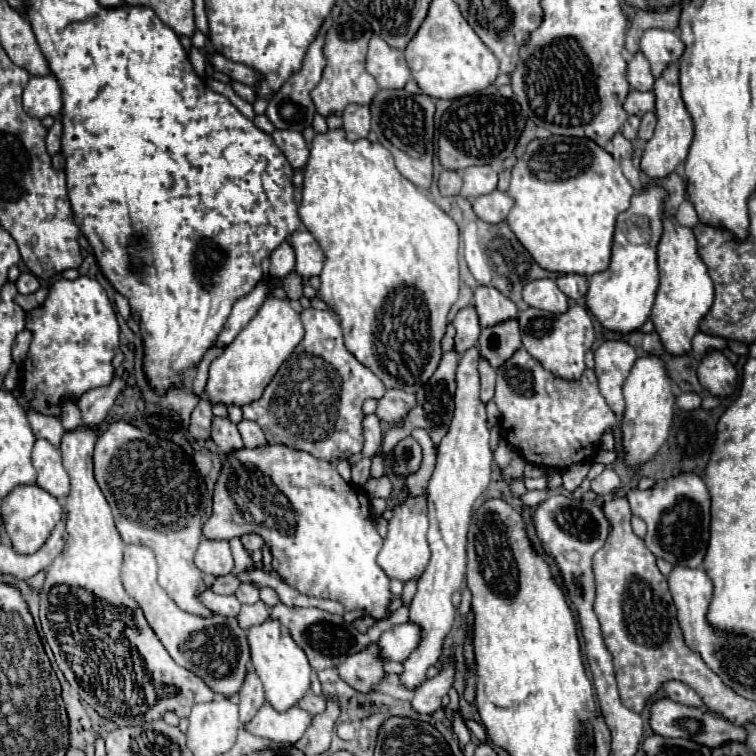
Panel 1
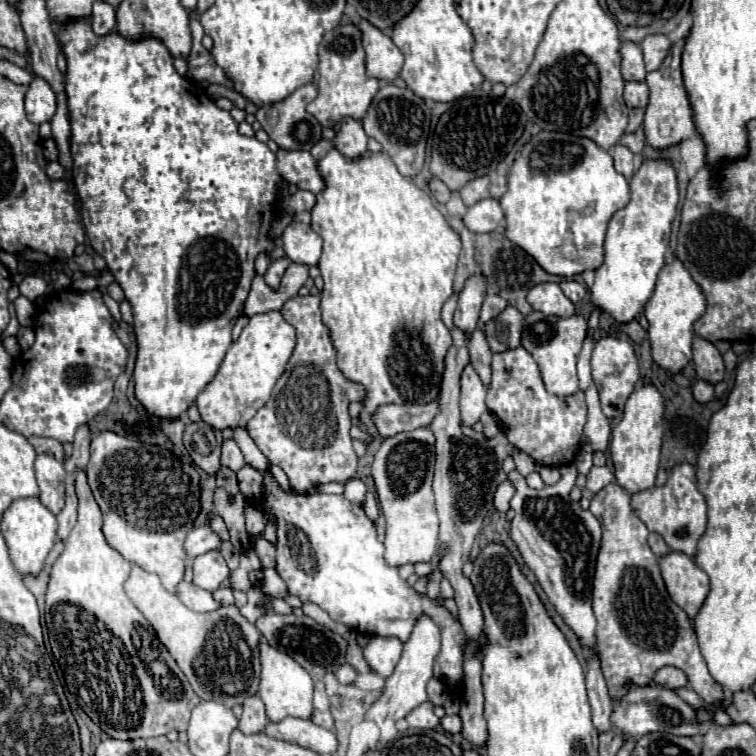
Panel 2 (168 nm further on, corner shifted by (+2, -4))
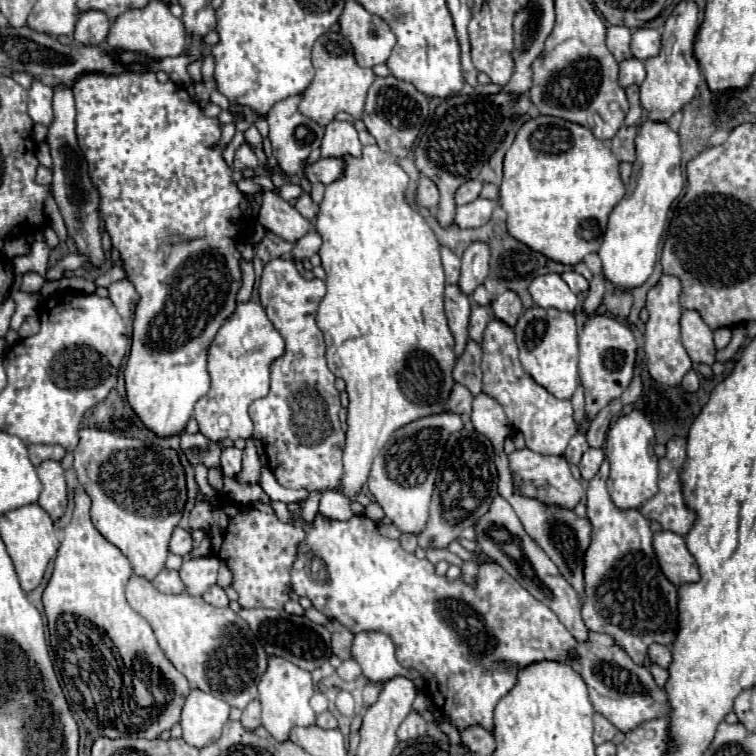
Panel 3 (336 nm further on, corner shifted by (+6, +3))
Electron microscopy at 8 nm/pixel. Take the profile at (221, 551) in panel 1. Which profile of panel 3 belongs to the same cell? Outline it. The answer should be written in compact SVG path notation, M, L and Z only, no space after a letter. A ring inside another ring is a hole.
M217 556L185 560L181 564L181 568L179 568L179 576L181 576L183 584L185 584L187 594L201 596L209 586L213 586L215 580L217 580L219 562L221 560Z

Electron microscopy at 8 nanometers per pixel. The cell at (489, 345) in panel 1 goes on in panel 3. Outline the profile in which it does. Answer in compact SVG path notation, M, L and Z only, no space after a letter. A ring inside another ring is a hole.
M507 290L495 296L495 300L491 302L491 310L499 320L503 320L509 326L515 326L515 322L523 314L523 304L521 304L521 298L513 290Z

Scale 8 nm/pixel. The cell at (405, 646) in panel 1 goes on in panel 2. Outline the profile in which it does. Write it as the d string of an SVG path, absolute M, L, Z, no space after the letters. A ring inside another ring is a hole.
M371 637L371 641L363 649L367 663L381 677L389 677L393 673L401 653L403 643L397 637Z

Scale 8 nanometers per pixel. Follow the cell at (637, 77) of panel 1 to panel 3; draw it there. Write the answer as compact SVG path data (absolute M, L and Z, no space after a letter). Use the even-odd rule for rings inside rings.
M609 26L607 28L607 48L615 56L615 60L627 60L633 54L629 52L631 30L625 26Z

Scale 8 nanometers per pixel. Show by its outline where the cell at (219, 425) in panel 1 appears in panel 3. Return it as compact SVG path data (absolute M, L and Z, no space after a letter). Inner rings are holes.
M233 446L233 448L227 448L227 450L221 454L221 466L223 466L225 476L229 476L229 478L237 478L237 474L243 470L241 456L243 456L243 452L237 450L235 446Z

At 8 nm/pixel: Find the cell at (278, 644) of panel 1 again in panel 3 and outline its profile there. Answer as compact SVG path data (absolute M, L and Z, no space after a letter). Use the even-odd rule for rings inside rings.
M269 656L269 668L261 676L261 682L257 688L259 688L259 702L263 708L261 722L265 730L277 742L289 740L289 734L295 726L313 726L315 724L315 712L309 706L309 698L313 694L311 672L305 672L303 668L297 668L295 664L289 664L289 660Z

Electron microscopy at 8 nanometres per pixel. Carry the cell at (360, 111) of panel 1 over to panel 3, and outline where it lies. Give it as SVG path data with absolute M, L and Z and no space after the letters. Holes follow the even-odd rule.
M333 120L325 126L325 138L321 144L323 158L343 158L343 156L361 156L361 142L357 138L357 130L349 122Z

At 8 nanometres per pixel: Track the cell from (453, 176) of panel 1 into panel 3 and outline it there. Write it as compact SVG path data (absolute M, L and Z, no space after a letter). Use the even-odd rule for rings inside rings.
M419 178L415 202L417 202L417 206L423 206L423 208L435 208L437 206L439 192L437 192L437 186L429 178Z

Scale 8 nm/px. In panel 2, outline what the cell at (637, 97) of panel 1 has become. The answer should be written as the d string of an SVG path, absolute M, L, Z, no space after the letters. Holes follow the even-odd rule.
M625 83L625 103L629 109L645 109L649 101L649 89L645 83Z

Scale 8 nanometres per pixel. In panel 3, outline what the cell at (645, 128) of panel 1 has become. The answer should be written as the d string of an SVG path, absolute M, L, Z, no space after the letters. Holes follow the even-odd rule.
M621 126L617 136L611 140L611 150L619 162L633 162L635 160L635 126Z

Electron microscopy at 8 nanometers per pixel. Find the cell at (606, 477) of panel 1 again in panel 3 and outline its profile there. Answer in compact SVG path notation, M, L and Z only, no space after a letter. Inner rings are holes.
M589 448L589 450L583 454L581 462L579 462L581 476L583 476L585 480L591 480L591 478L599 472L599 466L601 466L601 460L603 460L603 458L605 458L605 454L603 454L601 448Z

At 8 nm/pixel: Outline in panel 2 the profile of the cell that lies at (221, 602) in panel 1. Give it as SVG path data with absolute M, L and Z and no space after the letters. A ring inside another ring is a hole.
M181 581L179 583L179 589L177 589L177 597L193 611L197 613L209 613L209 611L215 611L219 609L221 605L213 599L213 595L193 583L187 583L187 581Z

